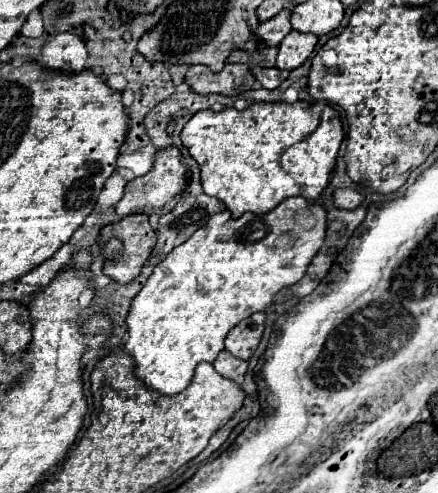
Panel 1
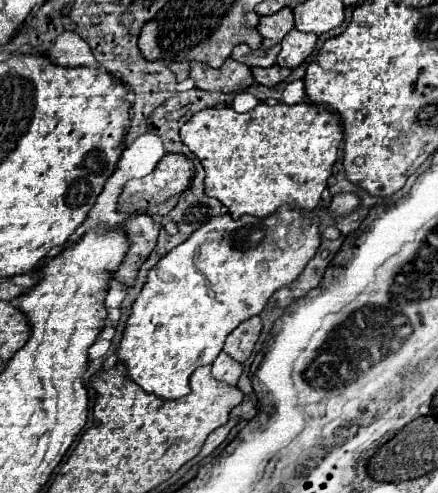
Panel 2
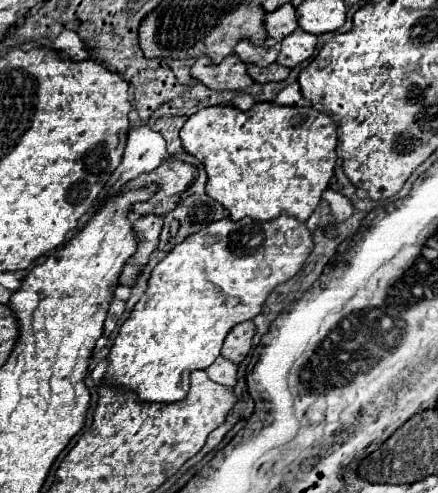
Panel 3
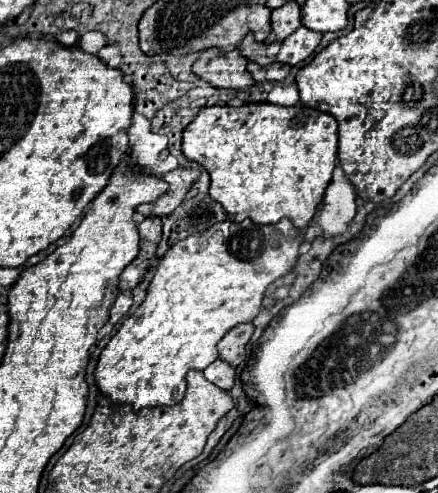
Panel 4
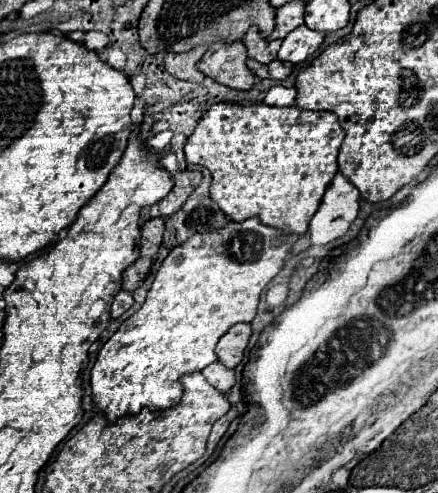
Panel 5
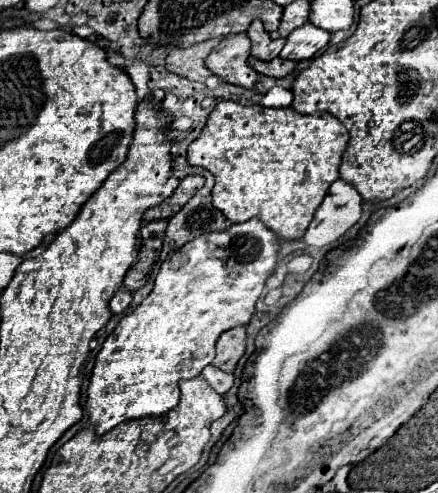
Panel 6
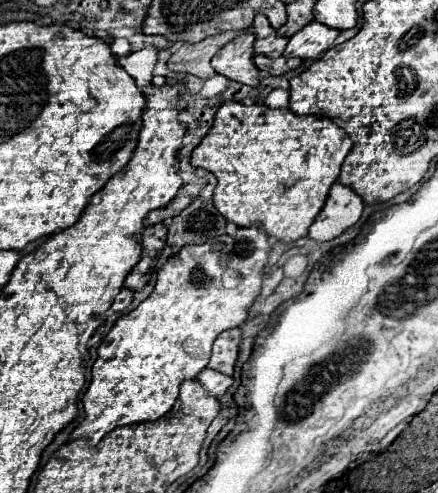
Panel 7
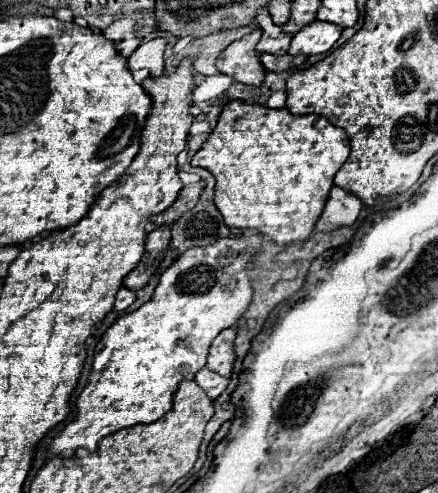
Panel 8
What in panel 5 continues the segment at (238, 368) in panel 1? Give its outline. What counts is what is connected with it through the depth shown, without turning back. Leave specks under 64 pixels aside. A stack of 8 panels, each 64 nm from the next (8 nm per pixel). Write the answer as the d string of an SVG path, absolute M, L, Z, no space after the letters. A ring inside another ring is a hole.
M212 362L210 366L206 366L204 370L202 370L202 374L204 374L204 378L216 388L216 390L220 390L220 392L228 392L232 386L234 386L234 370L230 370L230 368L226 368L224 364L220 364L220 362Z

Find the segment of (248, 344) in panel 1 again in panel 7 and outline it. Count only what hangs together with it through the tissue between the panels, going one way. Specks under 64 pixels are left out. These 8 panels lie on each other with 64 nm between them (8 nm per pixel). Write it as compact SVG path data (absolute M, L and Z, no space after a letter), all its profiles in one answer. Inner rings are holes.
M232 328L222 332L216 342L214 342L214 352L210 358L210 368L230 376L240 352L240 340L242 340L242 330L240 328Z

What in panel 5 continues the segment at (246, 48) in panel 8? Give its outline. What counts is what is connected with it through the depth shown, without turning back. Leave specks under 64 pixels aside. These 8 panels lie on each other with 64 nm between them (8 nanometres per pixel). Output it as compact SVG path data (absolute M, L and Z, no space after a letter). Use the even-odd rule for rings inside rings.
M214 42L208 46L196 68L200 68L204 76L212 78L218 84L234 90L250 90L254 86L254 76L248 70L246 60L248 56L242 42Z

